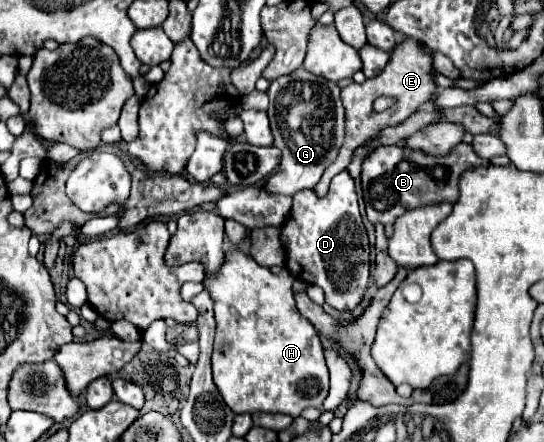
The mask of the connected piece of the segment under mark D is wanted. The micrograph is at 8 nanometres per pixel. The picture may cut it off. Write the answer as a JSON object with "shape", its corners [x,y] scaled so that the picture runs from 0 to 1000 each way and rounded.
{"shape":[[[640,387],[610,400],[596,446],[585,446],[577,428],[544,437],[515,536],[526,568],[526,609],[540,631],[592,649],[599,686],[614,699],[651,699],[662,686],[680,627],[680,554],[658,477],[654,419]]]}

